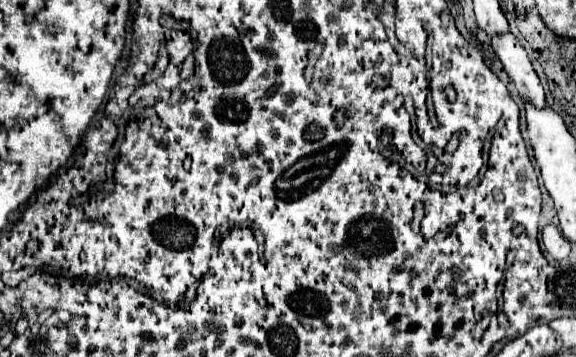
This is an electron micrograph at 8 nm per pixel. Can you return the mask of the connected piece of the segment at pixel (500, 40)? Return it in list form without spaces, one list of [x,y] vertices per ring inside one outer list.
[[[512,33],[496,35],[496,37],[492,37],[492,49],[498,55],[498,59],[502,61],[504,71],[514,81],[514,87],[520,93],[520,97],[526,99],[528,103],[536,105],[538,109],[544,109],[546,97],[544,97],[540,77],[536,75],[536,71],[530,63],[530,57],[526,55],[526,51],[518,43],[518,39]]]

